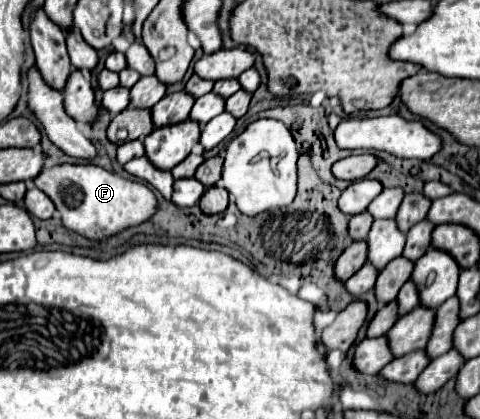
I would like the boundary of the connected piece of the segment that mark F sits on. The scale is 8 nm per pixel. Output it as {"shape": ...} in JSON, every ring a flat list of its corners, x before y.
{"shape":[[93,163,85,165,57,165,43,169,33,181,57,207,63,225,91,241,109,239,127,227,137,227,157,213,157,197,153,191,137,181,129,181,117,173,105,171]]}

